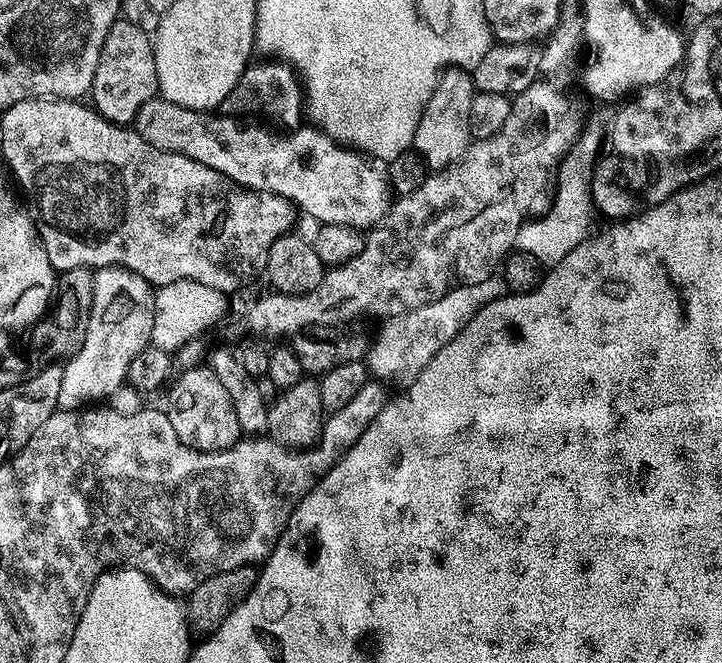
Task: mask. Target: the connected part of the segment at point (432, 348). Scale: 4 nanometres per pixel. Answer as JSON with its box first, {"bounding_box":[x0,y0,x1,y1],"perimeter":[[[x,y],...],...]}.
{"bounding_box":[371,283,499,390],"perimeter":[[[474,283],[472,286],[456,287],[442,298],[426,306],[394,315],[387,319],[388,328],[384,329],[372,344],[371,375],[391,387],[403,390],[414,384],[430,359],[446,346],[467,326],[478,312],[497,299],[499,291],[494,290],[495,283]]]}

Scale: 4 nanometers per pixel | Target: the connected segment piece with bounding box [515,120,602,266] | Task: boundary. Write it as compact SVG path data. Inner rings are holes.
M592 120L584 128L580 137L575 137L574 143L564 154L554 176L554 195L546 211L525 222L516 235L515 247L521 252L530 254L542 266L551 266L562 262L570 250L574 250L583 240L589 239L588 227L594 217L592 203L592 170L602 148L602 124ZM556 184L556 192L555 192Z

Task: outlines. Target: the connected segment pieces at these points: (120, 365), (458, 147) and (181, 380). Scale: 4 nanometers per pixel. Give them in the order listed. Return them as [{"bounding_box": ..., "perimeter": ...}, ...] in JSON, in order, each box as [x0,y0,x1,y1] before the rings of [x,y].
[{"bounding_box":[58,268,154,412],"perimeter":[[[98,268],[94,272],[94,298],[90,310],[90,322],[86,326],[86,338],[75,354],[67,357],[62,374],[62,387],[58,390],[58,409],[66,412],[83,410],[107,401],[119,388],[125,387],[130,362],[152,342],[154,326],[153,285],[140,276],[123,268]]]},{"bounding_box":[412,70,473,169],"perimeter":[[[448,70],[441,75],[434,94],[430,94],[422,110],[422,118],[418,118],[418,126],[412,139],[415,155],[422,161],[425,169],[448,168],[466,154],[469,144],[473,143],[470,134],[470,102],[473,95],[472,78],[467,71]]]},{"bounding_box":[166,366,242,452],"perimeter":[[[207,366],[188,368],[171,381],[168,392],[166,411],[170,418],[170,426],[178,433],[178,438],[191,448],[203,452],[217,452],[234,446],[242,438],[238,426],[238,414],[234,412],[234,402],[230,402],[230,394],[226,394],[226,386],[218,382],[218,374],[214,374]]]}]

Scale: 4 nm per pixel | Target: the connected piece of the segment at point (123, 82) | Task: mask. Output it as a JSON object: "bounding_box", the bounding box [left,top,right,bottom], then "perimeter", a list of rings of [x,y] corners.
{"bounding_box":[90,18,157,125],"perimeter":[[[123,18],[113,19],[110,30],[106,34],[106,42],[102,42],[102,50],[98,54],[98,66],[94,66],[94,82],[90,93],[91,107],[95,108],[101,116],[111,124],[131,125],[136,115],[146,106],[146,102],[157,99],[156,67],[152,53],[152,40],[149,33],[134,26],[129,20]]]}

